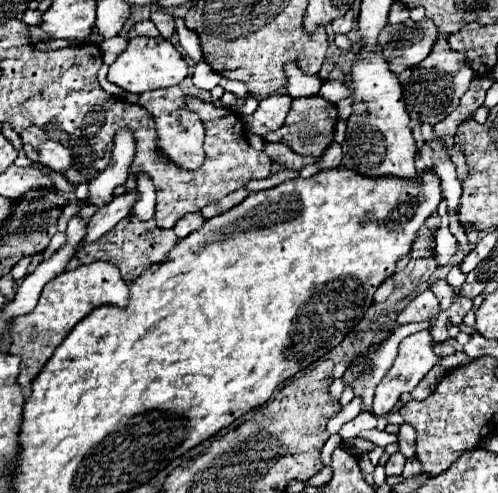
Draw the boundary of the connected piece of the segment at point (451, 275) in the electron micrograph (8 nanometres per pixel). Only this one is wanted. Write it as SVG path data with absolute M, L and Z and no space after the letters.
M459 265L453 266L446 277L446 281L448 281L453 288L460 288L465 280L466 275L460 271Z

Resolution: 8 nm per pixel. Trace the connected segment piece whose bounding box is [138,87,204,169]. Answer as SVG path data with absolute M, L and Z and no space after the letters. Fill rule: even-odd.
M166 87L166 89L156 89L156 91L146 91L138 95L138 101L144 109L148 109L154 119L156 119L156 131L158 131L158 149L166 155L172 157L178 165L184 169L196 169L204 161L204 127L198 117L192 117L188 109L184 109L184 93L180 87Z

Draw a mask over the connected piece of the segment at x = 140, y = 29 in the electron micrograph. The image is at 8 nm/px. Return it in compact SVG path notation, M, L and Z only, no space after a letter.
M142 21L142 23L136 23L136 27L132 27L132 35L130 37L134 37L134 35L150 35L150 37L156 37L158 31L156 31L156 27L154 27L152 21Z

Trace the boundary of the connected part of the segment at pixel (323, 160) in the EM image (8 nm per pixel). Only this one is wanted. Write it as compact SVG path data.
M332 141L328 151L322 153L322 157L318 159L316 165L322 167L322 169L330 169L330 167L338 167L340 161L342 161L342 149L340 149L340 145L336 141Z

